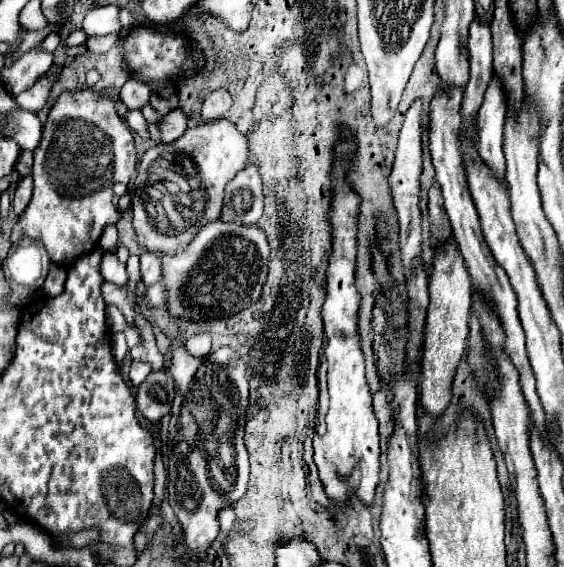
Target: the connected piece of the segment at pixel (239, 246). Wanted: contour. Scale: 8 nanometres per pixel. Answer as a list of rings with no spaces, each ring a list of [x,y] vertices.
[[[217,220],[199,230],[185,250],[179,250],[175,256],[165,254],[161,262],[171,316],[193,322],[227,318],[259,300],[269,274],[269,240],[257,226]]]

